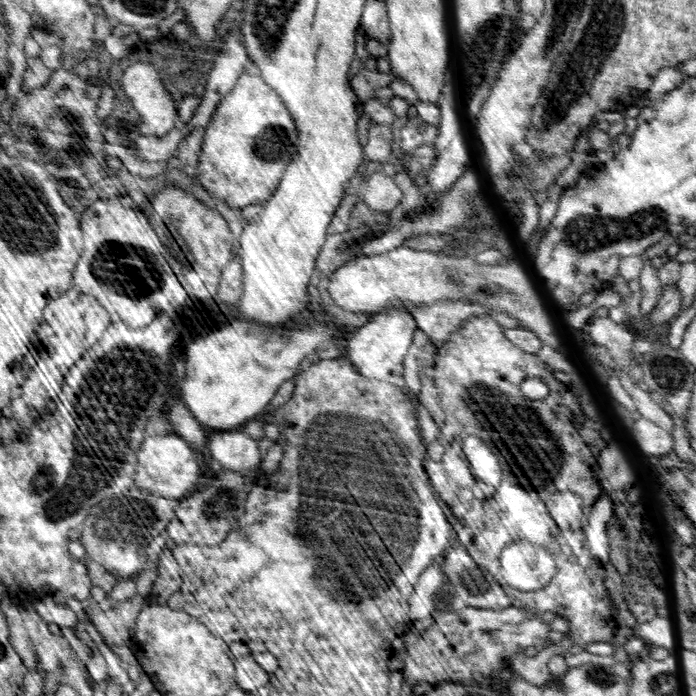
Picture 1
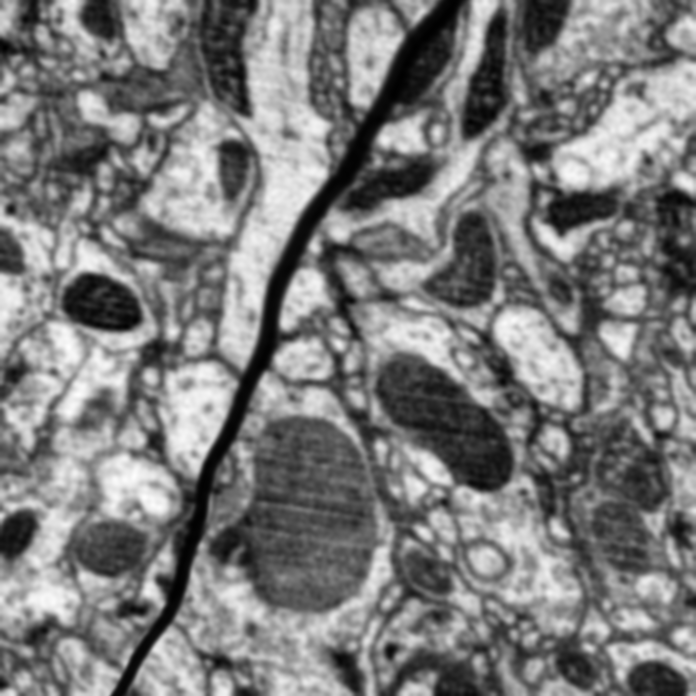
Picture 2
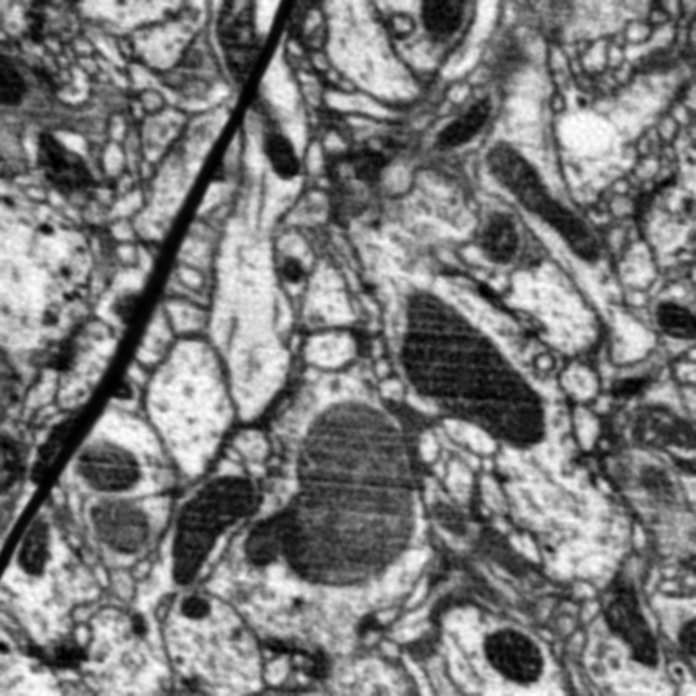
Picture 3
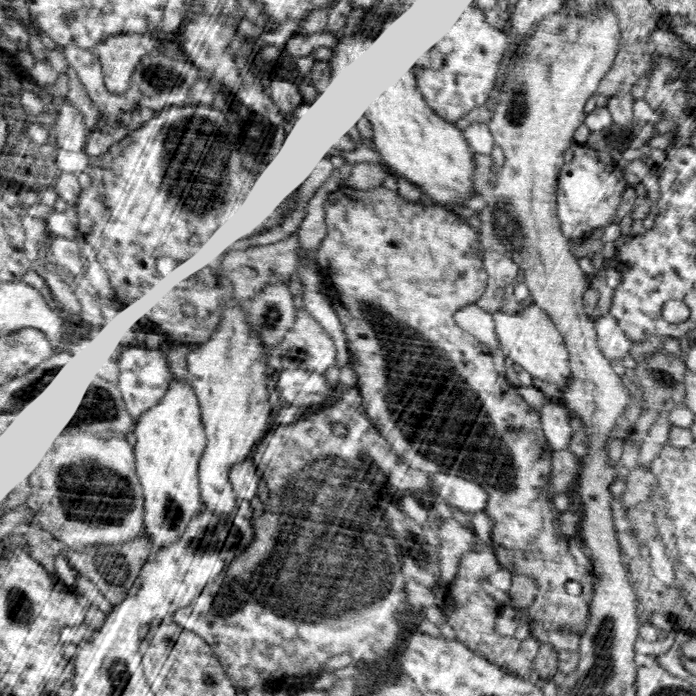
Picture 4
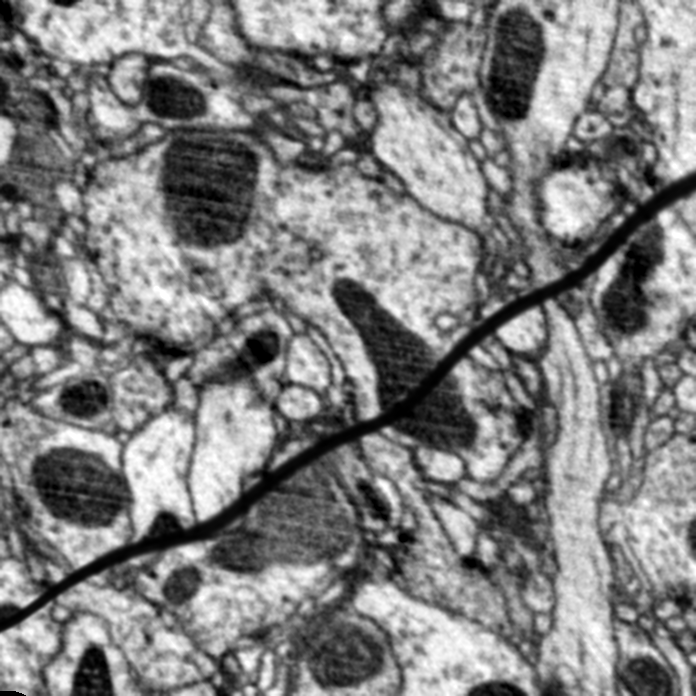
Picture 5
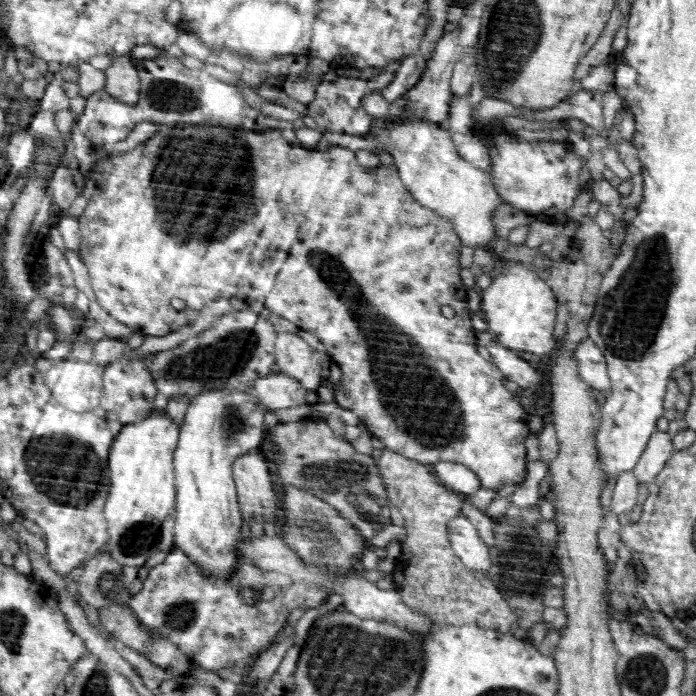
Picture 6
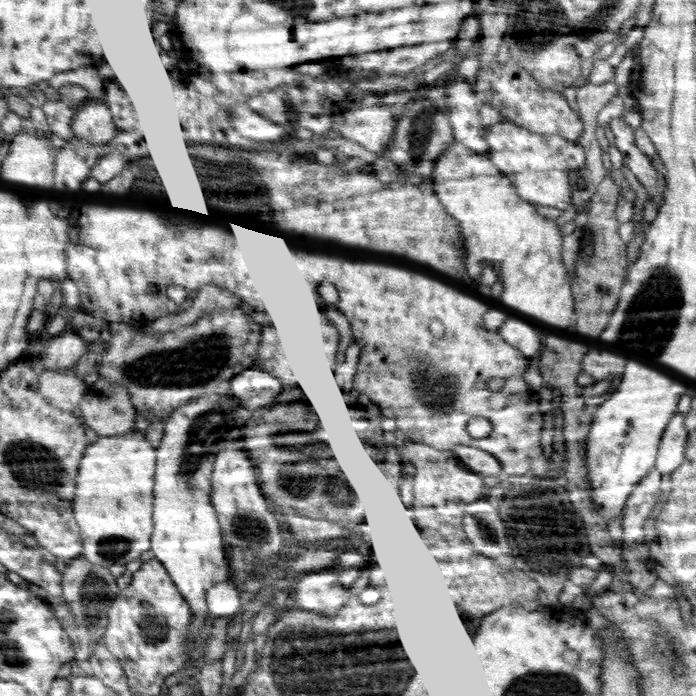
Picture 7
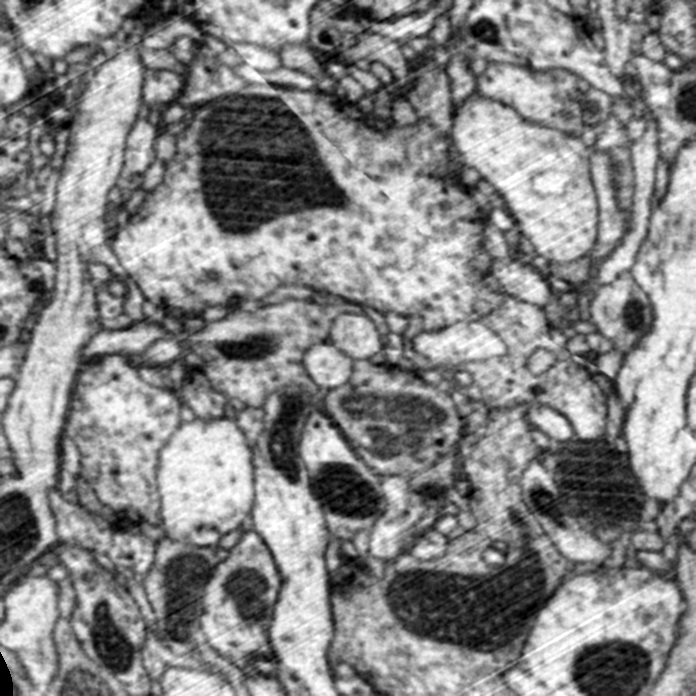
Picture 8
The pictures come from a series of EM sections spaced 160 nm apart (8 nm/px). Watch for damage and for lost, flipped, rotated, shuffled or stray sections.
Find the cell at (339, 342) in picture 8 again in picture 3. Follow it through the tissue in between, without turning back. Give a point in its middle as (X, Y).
(327, 307)

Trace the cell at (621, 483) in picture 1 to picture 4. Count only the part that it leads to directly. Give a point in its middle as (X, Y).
(556, 422)

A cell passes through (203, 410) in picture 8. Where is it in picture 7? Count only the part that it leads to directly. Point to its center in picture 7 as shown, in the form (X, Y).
(106, 408)

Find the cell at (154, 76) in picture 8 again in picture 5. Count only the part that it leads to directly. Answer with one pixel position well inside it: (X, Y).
(126, 75)

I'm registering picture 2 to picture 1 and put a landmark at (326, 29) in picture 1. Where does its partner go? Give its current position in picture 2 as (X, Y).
(276, 51)

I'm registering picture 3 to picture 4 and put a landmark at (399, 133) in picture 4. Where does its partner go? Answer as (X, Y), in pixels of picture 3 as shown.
(379, 81)

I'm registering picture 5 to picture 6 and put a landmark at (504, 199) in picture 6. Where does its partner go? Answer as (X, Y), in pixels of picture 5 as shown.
(514, 215)

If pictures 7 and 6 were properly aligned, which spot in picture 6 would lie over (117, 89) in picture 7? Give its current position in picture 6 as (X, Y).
(144, 65)

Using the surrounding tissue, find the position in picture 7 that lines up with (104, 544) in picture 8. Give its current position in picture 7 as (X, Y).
(12, 561)

